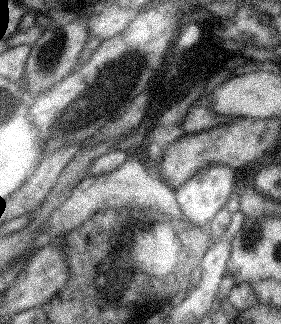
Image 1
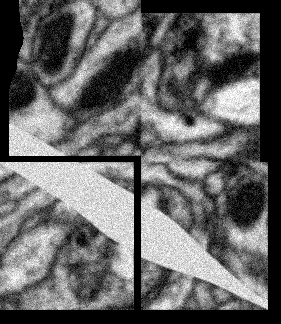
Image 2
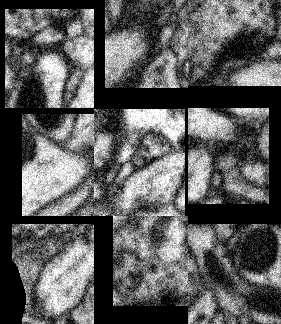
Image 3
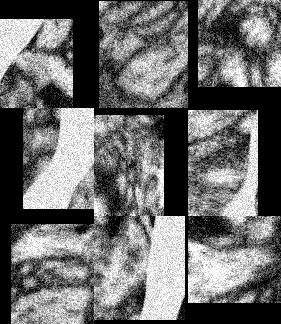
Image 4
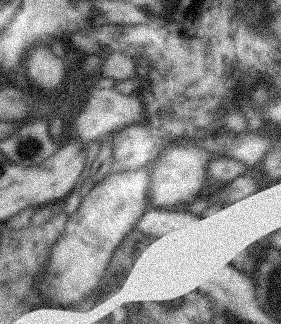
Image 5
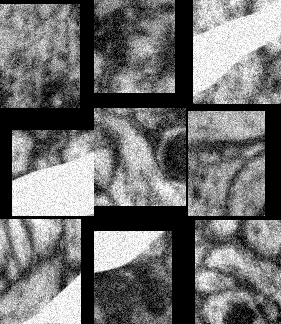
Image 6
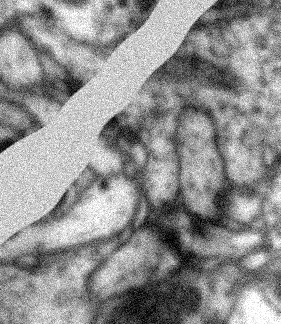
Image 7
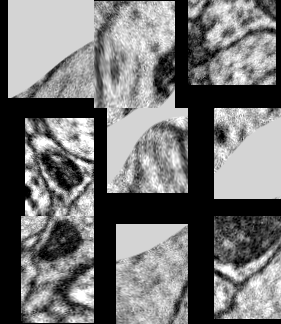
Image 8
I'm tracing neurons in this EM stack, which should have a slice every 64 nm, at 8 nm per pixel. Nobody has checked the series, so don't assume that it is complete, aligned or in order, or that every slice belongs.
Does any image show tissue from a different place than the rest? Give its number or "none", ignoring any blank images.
8

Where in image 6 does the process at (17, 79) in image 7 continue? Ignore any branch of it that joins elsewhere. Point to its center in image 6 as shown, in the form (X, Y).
(265, 230)

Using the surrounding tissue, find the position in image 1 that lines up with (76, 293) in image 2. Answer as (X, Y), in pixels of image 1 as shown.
(102, 300)

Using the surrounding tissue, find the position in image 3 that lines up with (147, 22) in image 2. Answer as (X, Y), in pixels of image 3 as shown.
(160, 15)

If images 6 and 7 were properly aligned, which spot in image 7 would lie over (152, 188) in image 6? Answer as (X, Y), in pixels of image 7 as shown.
(260, 318)

